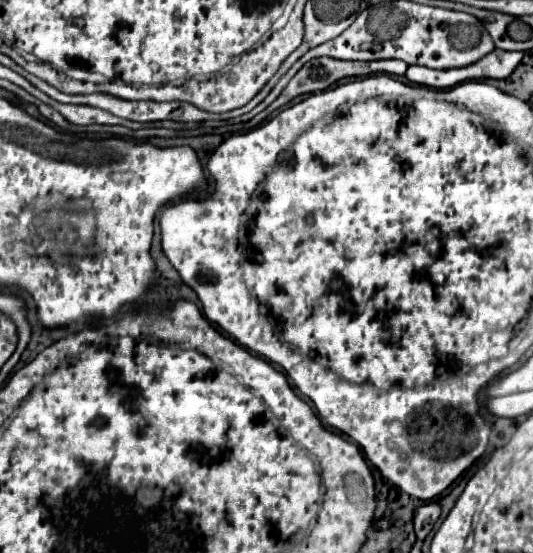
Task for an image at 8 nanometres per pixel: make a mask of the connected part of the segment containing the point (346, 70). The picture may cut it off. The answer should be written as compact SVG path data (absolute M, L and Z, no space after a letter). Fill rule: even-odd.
M314 58L310 62L306 62L298 72L296 76L288 82L288 86L282 90L282 94L264 110L260 112L256 118L252 118L252 122L246 124L246 130L250 128L256 128L258 124L262 124L274 110L286 106L290 100L294 100L296 96L302 96L302 94L312 94L312 92L320 92L320 90L326 90L330 88L334 82L342 80L342 78L350 78L350 76L368 76L368 74L378 74L378 72L384 72L384 74L392 74L392 76L404 76L408 70L408 64L406 62L400 62L400 60L374 60L374 62L346 62L346 60L332 60L332 58Z

